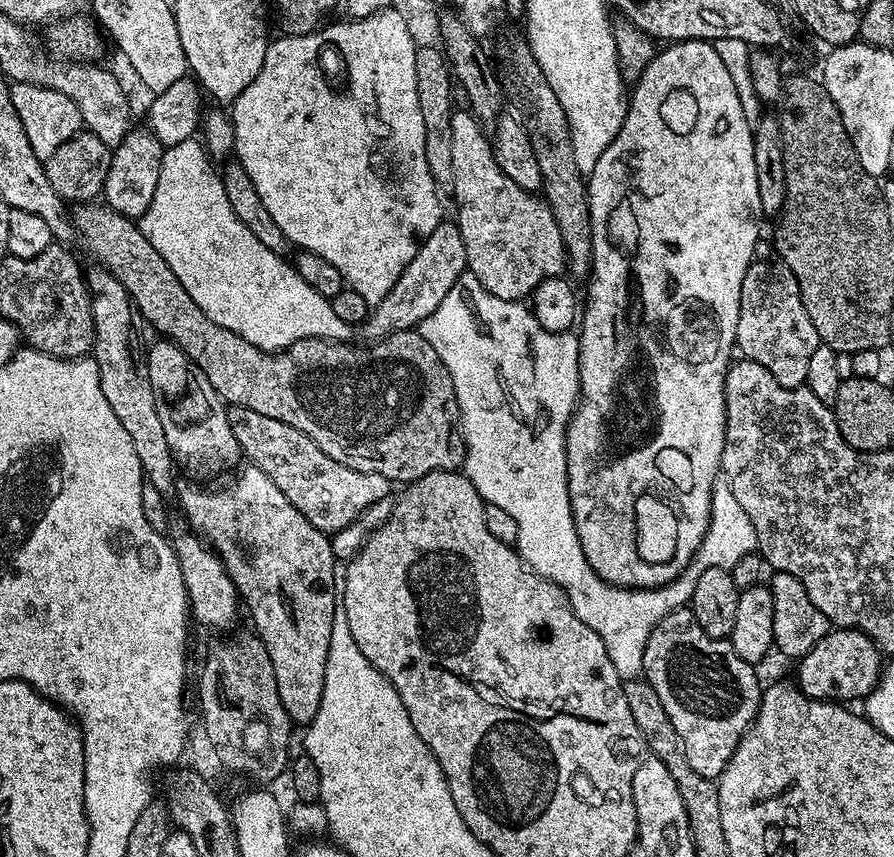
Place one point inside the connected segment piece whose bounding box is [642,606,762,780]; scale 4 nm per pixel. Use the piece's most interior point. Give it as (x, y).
(712, 696)

